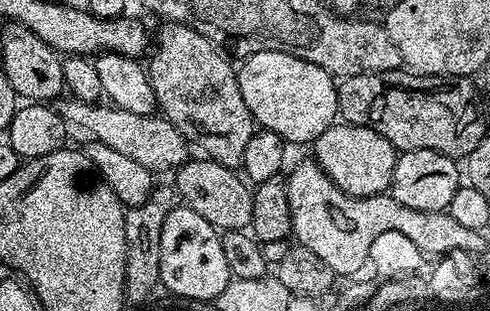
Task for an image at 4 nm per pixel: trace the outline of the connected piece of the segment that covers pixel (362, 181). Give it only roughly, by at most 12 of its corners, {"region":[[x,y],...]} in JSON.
{"region":[[334,123],[310,151],[347,196],[391,189],[398,153],[366,126]]}

